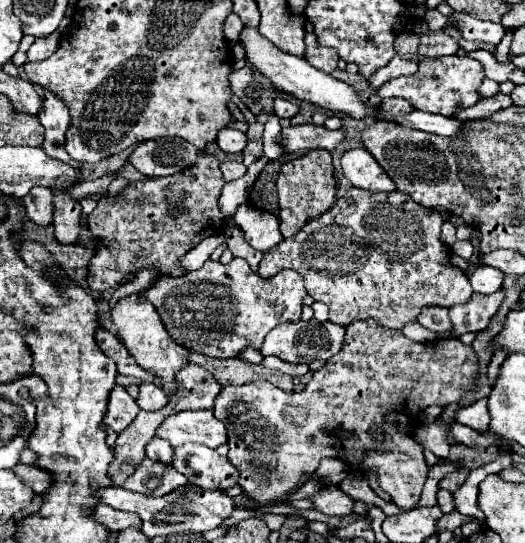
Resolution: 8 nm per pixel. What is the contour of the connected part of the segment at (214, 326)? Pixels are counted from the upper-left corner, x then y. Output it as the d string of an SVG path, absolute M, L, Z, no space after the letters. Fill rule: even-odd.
M235 257L231 263L223 265L221 261L205 261L205 265L197 271L185 273L183 277L159 277L153 281L155 285L147 287L139 293L141 299L153 303L157 309L165 329L169 335L185 349L213 355L213 357L235 357L241 349L255 345L261 347L265 335L279 323L285 321L299 321L301 319L301 299L305 299L305 283L297 271L279 271L271 281L263 281L261 277L253 275L249 263L241 257Z

